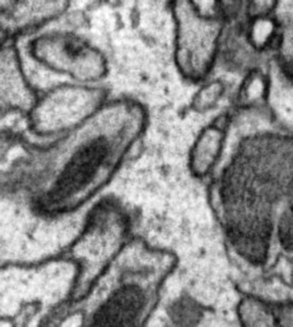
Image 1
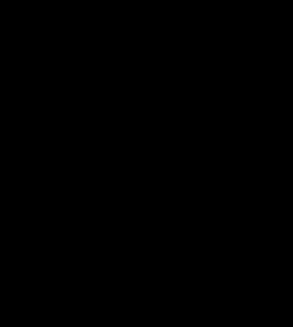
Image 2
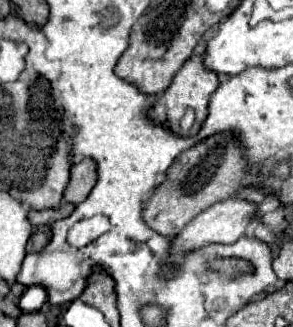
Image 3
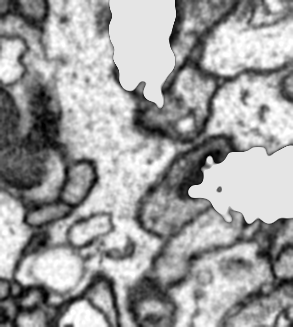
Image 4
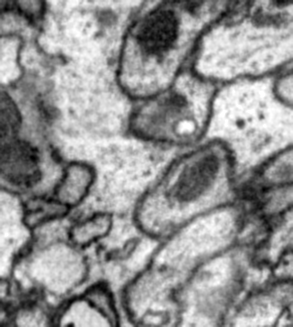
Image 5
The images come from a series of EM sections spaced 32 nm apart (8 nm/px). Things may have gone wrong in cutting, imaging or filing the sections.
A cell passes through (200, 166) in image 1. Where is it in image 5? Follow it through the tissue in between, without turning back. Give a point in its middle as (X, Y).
(78, 179)

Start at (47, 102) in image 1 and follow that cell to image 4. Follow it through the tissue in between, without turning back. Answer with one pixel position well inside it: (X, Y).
(221, 226)

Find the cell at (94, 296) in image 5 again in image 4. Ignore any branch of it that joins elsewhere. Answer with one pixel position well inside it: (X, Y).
(100, 294)

